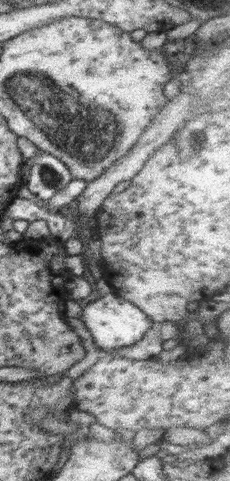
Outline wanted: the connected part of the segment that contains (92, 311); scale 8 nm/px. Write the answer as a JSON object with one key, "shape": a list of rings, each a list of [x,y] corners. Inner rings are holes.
{"shape":[[[116,293],[104,295],[98,300],[82,304],[80,319],[92,334],[92,339],[103,351],[112,351],[119,347],[128,347],[138,343],[152,327],[152,319],[132,302],[120,298]]]}

